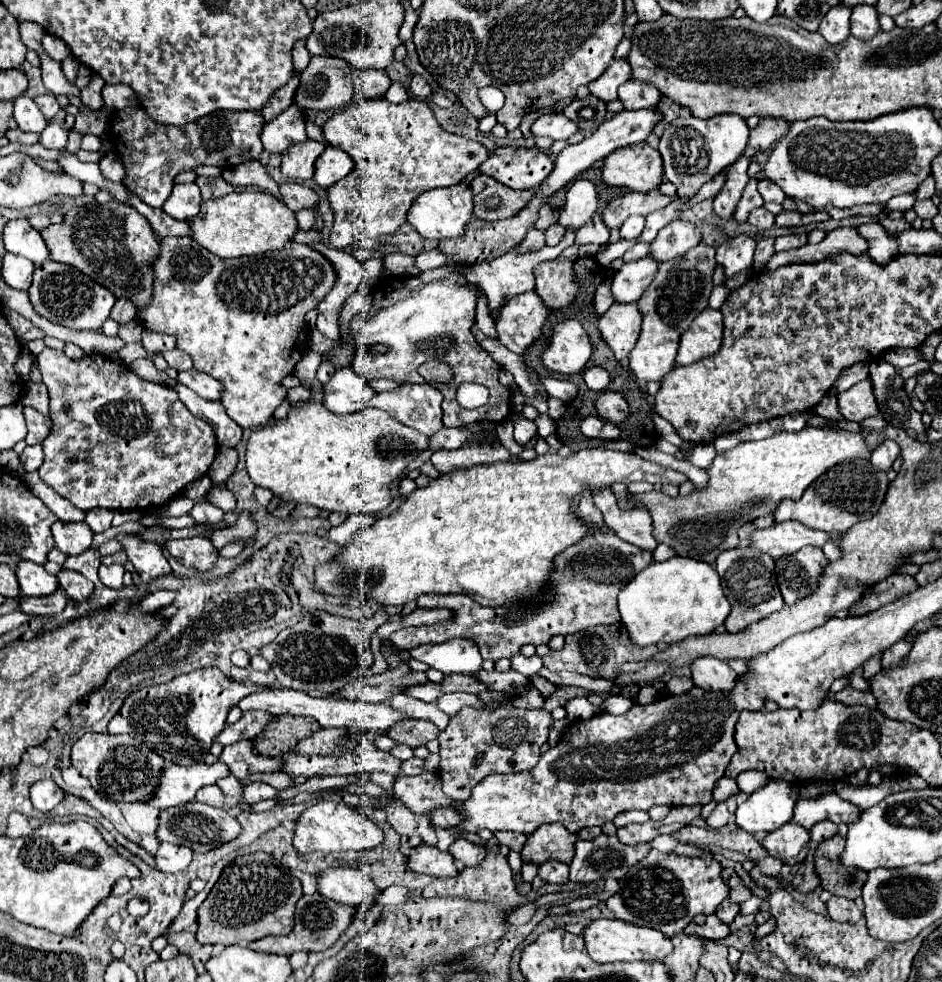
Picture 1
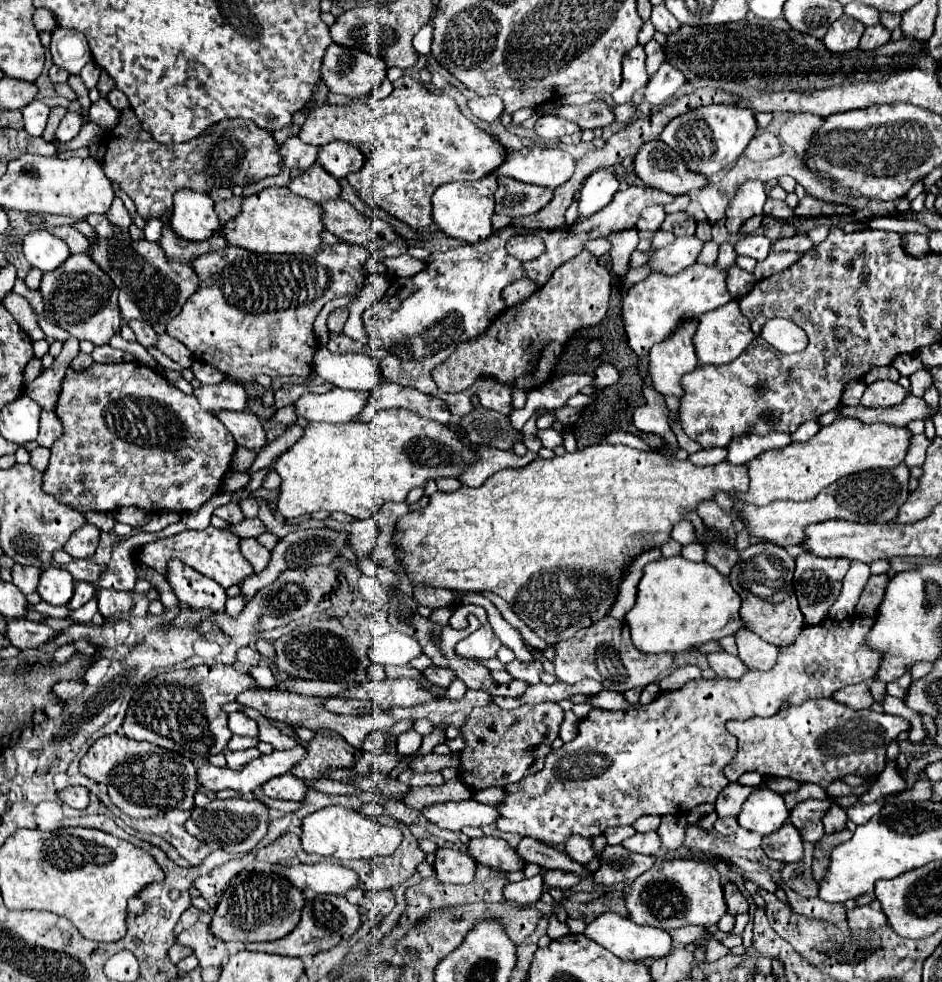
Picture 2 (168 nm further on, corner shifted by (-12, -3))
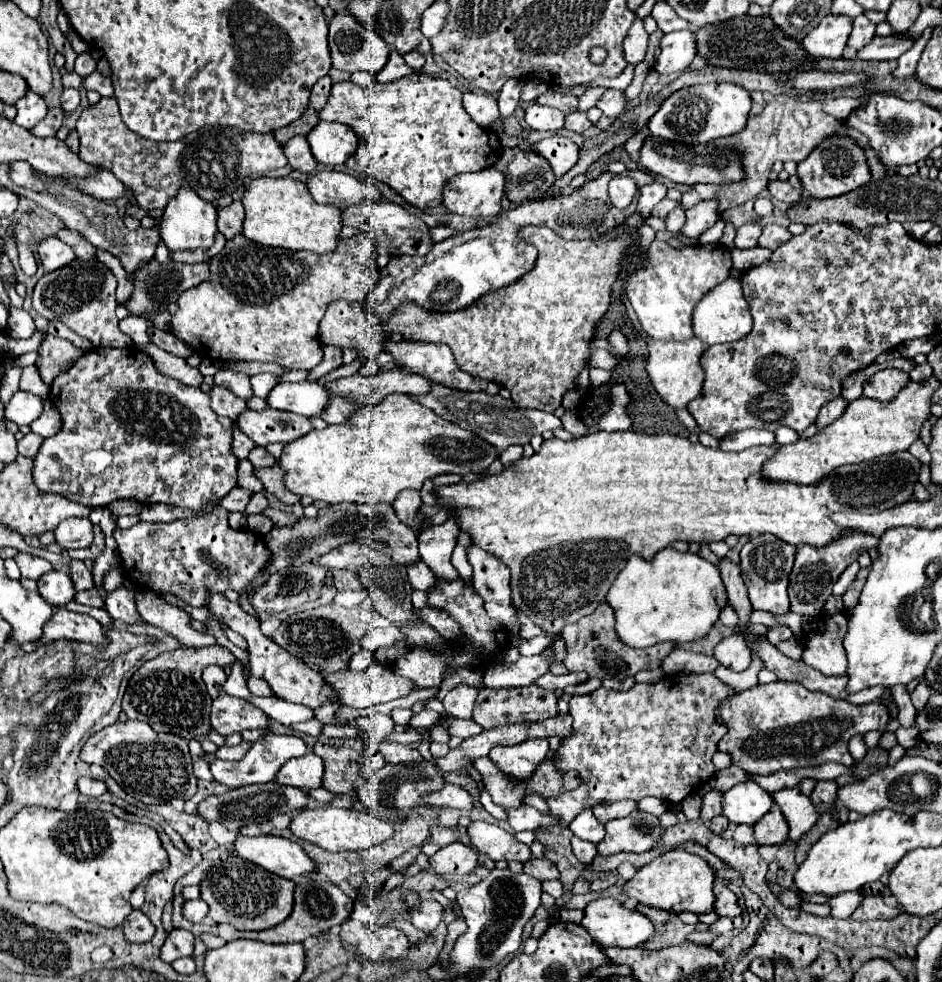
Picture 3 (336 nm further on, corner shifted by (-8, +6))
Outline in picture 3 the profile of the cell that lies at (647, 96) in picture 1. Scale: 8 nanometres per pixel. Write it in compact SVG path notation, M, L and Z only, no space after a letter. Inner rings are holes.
M693 30L669 32L661 40L661 54L657 58L655 70L659 74L673 74L689 68L697 56L697 42Z

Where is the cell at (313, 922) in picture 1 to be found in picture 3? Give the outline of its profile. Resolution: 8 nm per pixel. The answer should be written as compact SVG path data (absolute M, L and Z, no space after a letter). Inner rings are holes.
M305 882L305 884L297 884L295 888L295 906L291 916L267 930L261 932L237 932L237 938L251 938L251 940L261 940L261 942L271 942L271 944L281 944L281 942L303 942L305 938L313 936L313 934L321 934L327 932L333 926L343 924L349 914L353 910L353 900L343 894L335 884L331 882Z

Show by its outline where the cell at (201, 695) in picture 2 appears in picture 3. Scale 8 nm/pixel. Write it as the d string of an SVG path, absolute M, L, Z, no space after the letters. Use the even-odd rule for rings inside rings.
M221 644L213 646L185 646L171 652L163 652L153 660L147 660L129 680L123 696L123 712L129 720L141 720L153 726L155 732L171 732L185 740L203 740L211 730L209 724L209 694L201 680L201 672L211 666L231 666L235 656Z

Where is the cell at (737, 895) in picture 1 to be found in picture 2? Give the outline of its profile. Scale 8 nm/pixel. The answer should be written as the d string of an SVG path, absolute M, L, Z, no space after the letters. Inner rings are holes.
M731 881L725 883L725 901L727 901L727 913L731 913L731 915L747 913L747 909L749 909L749 903L747 903L745 895Z

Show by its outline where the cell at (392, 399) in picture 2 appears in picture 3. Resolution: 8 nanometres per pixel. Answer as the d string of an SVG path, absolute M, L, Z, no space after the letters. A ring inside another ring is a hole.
M387 370L387 372L377 372L371 378L363 378L361 374L355 376L347 376L347 378L339 378L333 382L327 382L325 388L329 388L329 406L325 406L325 410L319 414L327 424L343 424L349 420L349 416L369 404L377 404L381 402L385 396L389 396L391 392L401 392L401 394L427 394L431 384L427 378L419 376L419 374L409 374L407 370Z

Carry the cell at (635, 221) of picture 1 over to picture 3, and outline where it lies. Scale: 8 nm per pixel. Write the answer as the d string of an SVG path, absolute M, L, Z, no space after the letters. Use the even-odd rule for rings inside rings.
M653 182L653 184L643 186L643 188L639 190L639 206L637 206L637 210L639 210L645 218L649 218L649 216L651 216L651 208L653 208L659 200L663 200L665 194L667 194L667 186L665 186L663 182Z

